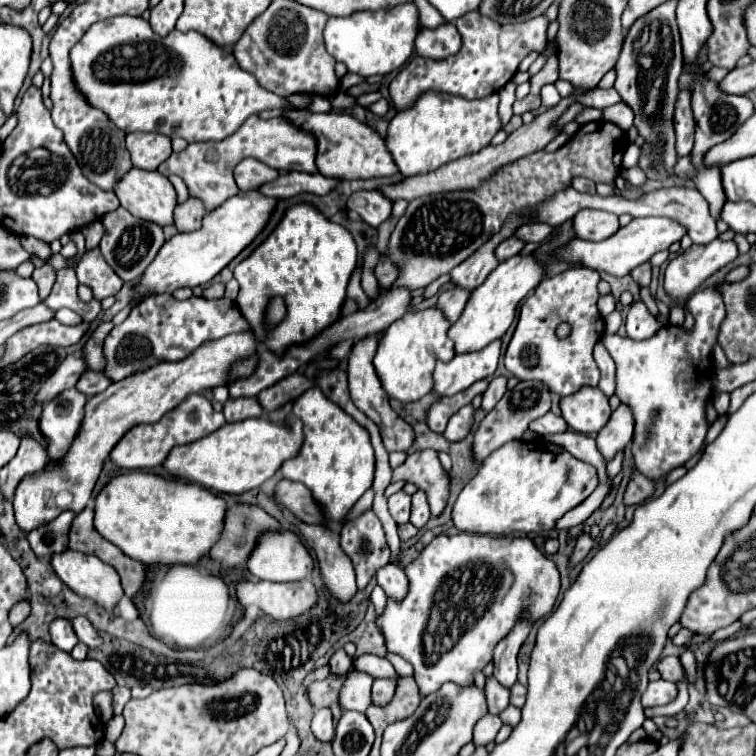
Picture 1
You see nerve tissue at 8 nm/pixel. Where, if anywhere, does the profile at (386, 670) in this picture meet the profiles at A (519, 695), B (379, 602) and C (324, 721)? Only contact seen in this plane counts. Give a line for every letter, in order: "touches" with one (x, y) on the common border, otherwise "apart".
A: apart
B: apart
C: apart

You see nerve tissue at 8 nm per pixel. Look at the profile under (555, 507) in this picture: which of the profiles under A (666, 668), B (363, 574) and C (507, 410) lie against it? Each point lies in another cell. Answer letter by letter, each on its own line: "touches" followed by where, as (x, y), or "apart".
A: apart
B: apart
C: touches (499, 448)

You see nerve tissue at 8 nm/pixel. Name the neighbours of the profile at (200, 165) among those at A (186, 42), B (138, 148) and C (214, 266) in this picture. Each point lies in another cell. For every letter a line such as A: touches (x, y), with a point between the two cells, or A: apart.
A: touches (226, 136)
B: touches (164, 160)
C: touches (223, 202)

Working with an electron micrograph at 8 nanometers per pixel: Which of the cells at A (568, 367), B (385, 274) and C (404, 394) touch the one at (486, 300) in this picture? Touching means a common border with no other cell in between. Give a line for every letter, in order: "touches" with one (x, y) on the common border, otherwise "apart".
A: touches (532, 290)
B: apart
C: touches (450, 339)

